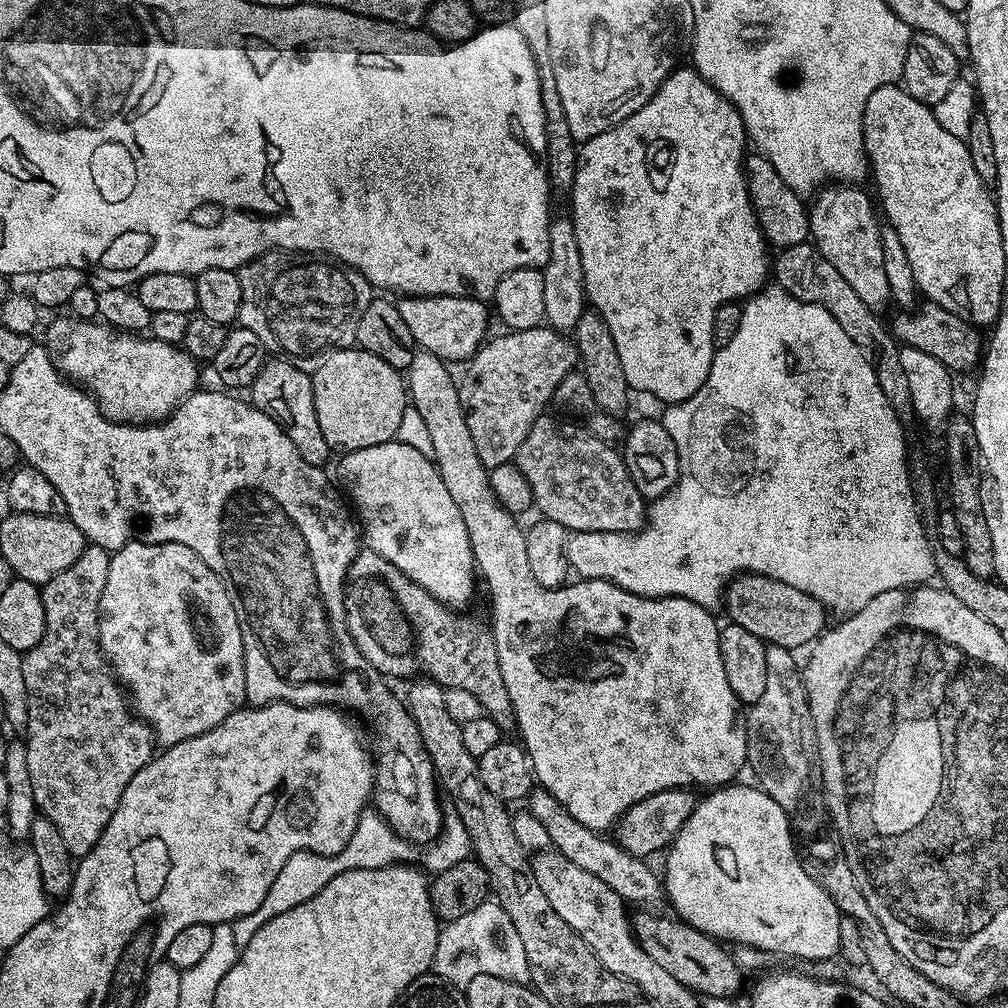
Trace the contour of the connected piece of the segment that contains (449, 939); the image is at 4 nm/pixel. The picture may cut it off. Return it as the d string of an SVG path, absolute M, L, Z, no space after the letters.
M486 902L462 918L447 921L438 934L438 950L434 950L431 971L441 976L448 984L461 990L478 974L494 974L494 978L513 980L515 984L528 984L530 969L524 951L515 939L509 938L500 944L500 931L506 928L506 917L499 904Z

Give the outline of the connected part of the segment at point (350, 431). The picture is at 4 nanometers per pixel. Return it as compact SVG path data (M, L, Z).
M359 346L338 348L319 361L316 372L311 373L314 390L314 414L318 414L318 426L322 426L322 438L337 453L343 454L362 447L376 446L397 439L403 412L410 407L406 380L394 366L382 362L374 354Z

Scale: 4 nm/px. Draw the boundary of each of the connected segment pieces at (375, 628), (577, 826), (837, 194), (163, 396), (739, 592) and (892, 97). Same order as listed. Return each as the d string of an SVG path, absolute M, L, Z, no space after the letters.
M369 550L356 553L354 562L348 568L345 585L344 606L347 614L345 631L354 638L358 650L368 659L372 667L377 668L385 677L408 676L424 677L436 680L442 687L466 690L482 702L485 713L500 723L501 729L513 727L514 717L510 698L506 694L506 684L502 682L502 670L498 666L496 643L491 631L468 616L460 616L459 611L441 604L418 582L414 582L392 562L384 560L382 555Z
M541 788L533 789L529 793L526 806L528 811L544 824L555 851L569 858L576 866L581 866L582 870L587 870L602 879L627 903L636 902L640 904L638 906L646 906L648 902L656 902L665 897L659 873L655 873L643 857L630 854L617 841L582 826L548 791Z
M844 182L821 187L810 204L808 230L811 243L816 245L822 258L846 278L854 294L858 294L866 306L881 310L889 307L892 298L890 282L886 280L886 269L882 264L882 220L873 197L868 197L860 188L863 187L849 186Z
M64 314L61 320L56 320L49 326L42 344L47 348L60 375L91 393L94 402L104 413L105 420L125 426L127 424L154 424L169 419L172 411L187 396L197 391L196 383L200 380L200 372L196 369L199 368L198 361L185 352L183 347L158 342L151 338L143 340L143 338L144 336L140 334L117 331L104 322L79 320L77 316Z
M745 572L733 576L724 590L722 604L723 607L728 607L727 619L731 623L750 630L750 634L763 640L766 645L773 644L793 650L804 647L807 649L820 639L829 623L829 613L818 602L818 598L802 590L794 590L794 586L778 582L778 578L763 576L760 572Z
M899 83L884 85L876 90L869 101L866 102L864 114L864 155L868 158L871 179L876 179L876 192L883 215L888 215L887 223L898 234L906 255L910 258L910 270L914 270L916 287L921 293L924 292L929 301L940 304L944 308L951 308L963 314L969 321L977 325L995 325L1002 307L1000 299L1004 296L1004 268L1006 261L1002 258L1002 230L998 226L996 217L996 202L989 185L982 178L978 178L978 170L974 170L974 162L970 162L970 150L967 143L957 133L947 132L944 124L938 122L935 111L929 105L915 100L908 91Z

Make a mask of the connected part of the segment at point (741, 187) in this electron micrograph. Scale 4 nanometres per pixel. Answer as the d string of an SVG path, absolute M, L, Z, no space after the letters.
M681 66L664 79L654 98L650 98L650 102L642 106L642 110L618 122L618 126L583 141L578 148L578 167L570 193L570 215L574 234L578 234L578 250L582 250L584 295L587 303L604 319L606 326L610 326L610 335L614 338L614 346L618 346L618 359L622 362L629 389L636 391L637 388L656 400L664 400L665 405L677 404L690 398L690 394L694 394L698 386L706 382L714 355L712 335L714 314L718 306L761 291L766 284L764 279L769 279L770 276L770 248L764 235L760 233L744 181L744 144L746 145L744 123L736 107L713 84L706 82L706 78L700 76L695 67Z

